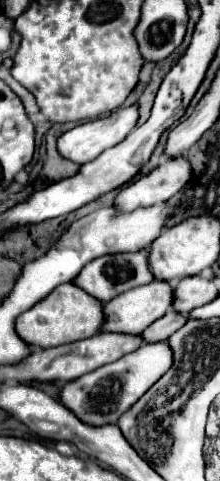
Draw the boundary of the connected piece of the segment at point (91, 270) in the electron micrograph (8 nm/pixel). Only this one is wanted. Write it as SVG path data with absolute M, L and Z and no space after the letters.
M139 250L139 252L125 252L125 254L107 254L107 256L101 256L101 258L95 258L91 260L83 270L81 274L73 280L79 288L83 288L87 294L95 296L97 300L101 302L107 302L107 300L113 300L115 296L119 296L121 292L125 290L131 290L135 286L141 286L141 284L149 284L153 278L153 272L149 268L149 250Z

